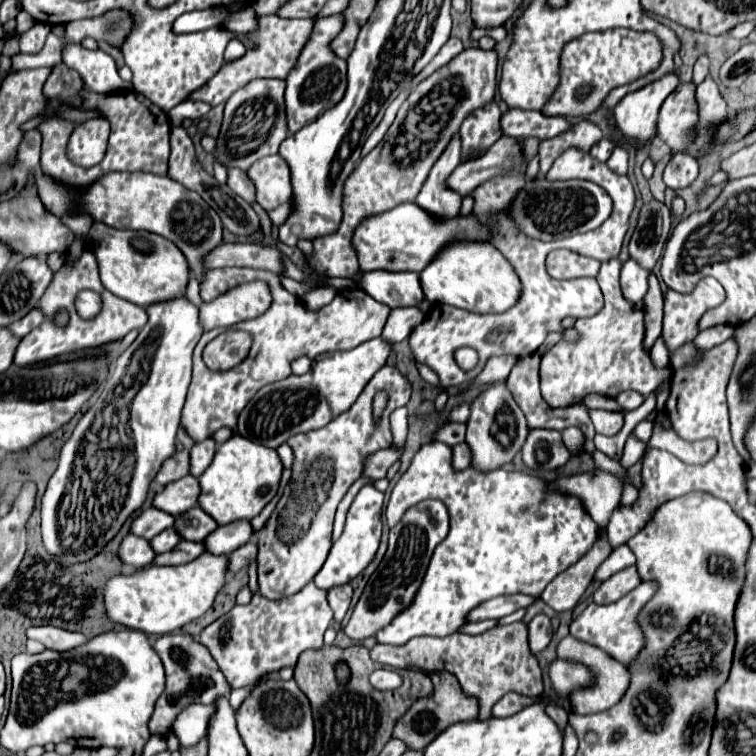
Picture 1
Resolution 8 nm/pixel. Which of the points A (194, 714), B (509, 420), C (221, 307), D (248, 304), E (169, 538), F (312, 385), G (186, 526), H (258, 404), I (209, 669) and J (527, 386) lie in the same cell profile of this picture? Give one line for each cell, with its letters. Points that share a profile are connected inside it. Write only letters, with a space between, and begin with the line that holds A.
A
B
C D
E
F H
G
I
J

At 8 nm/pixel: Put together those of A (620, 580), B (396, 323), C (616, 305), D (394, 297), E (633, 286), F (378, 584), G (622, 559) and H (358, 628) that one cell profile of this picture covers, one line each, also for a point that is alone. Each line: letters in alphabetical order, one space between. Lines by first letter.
A
B
C
D
E
F H
G

